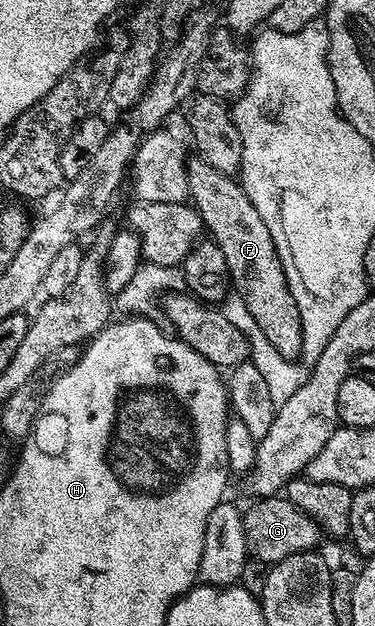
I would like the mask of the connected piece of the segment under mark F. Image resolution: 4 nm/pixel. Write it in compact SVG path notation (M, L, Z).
M199 155L191 156L186 167L189 198L207 232L213 234L213 242L222 249L233 290L242 296L247 311L268 341L267 346L280 356L295 360L303 352L301 315L261 214L233 176L222 173Z

